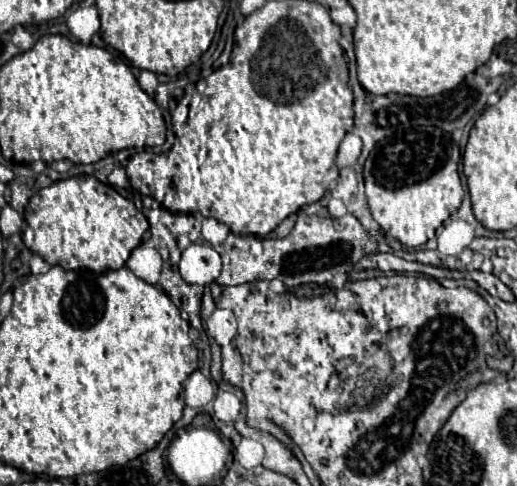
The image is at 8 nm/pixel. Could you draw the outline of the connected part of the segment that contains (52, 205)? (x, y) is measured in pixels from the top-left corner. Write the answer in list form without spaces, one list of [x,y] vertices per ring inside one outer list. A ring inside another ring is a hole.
[[[74,176],[42,188],[30,198],[24,220],[26,230],[22,240],[34,254],[52,266],[66,270],[86,268],[98,274],[122,268],[148,230],[144,214],[96,176]]]

